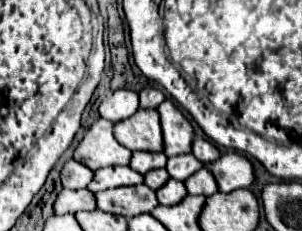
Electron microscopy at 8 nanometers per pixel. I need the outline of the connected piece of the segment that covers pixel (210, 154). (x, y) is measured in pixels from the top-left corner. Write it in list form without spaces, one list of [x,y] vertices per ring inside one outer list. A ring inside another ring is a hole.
[[[195,138],[193,148],[195,148],[195,158],[197,158],[199,162],[203,162],[205,166],[209,166],[209,164],[213,164],[213,162],[217,162],[217,160],[221,158],[221,152],[219,152],[217,146],[211,144],[209,140]]]

